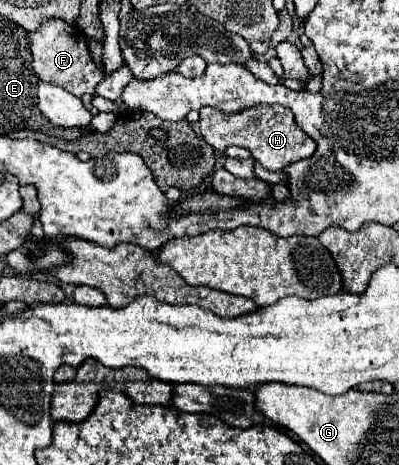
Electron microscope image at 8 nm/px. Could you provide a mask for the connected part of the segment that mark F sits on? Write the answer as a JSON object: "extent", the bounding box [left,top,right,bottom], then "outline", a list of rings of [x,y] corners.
{"extent":[28,18,104,98],"outline":[[[56,18],[44,20],[38,30],[28,32],[28,42],[32,52],[32,68],[42,82],[58,84],[80,98],[82,94],[94,94],[98,82],[104,78],[104,72],[96,66],[90,56],[86,34],[82,34],[82,30],[72,24],[66,24]]]}

